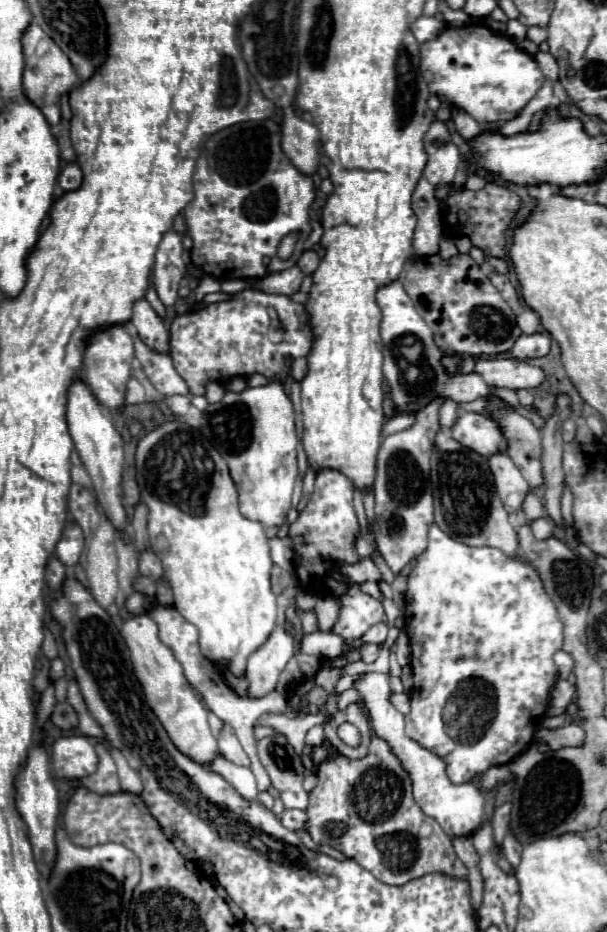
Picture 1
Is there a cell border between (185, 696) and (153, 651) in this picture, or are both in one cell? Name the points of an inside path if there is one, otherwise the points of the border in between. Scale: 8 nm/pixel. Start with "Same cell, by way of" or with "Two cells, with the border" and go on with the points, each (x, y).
Same cell, by way of (175, 681)

